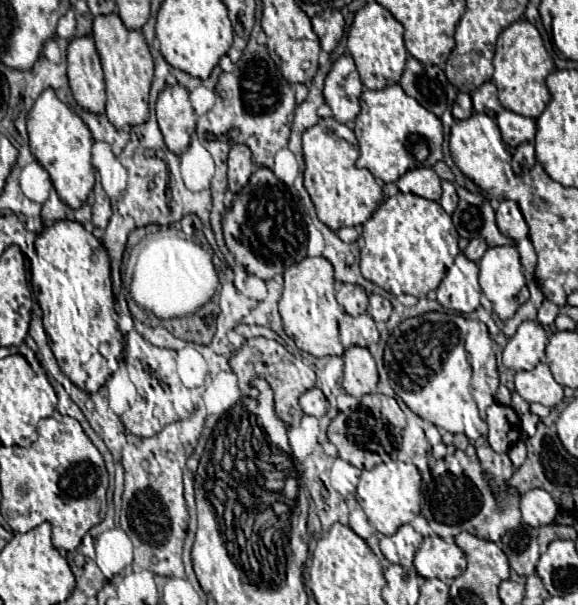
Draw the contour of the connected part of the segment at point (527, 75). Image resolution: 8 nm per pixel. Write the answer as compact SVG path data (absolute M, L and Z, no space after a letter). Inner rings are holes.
M526 19L514 21L512 25L508 25L498 35L496 53L494 53L492 83L496 85L500 103L506 109L510 109L518 115L536 119L550 101L550 93L548 93L548 87L546 87L546 77L552 71L554 71L552 57L548 55L538 29L530 21L526 21Z

